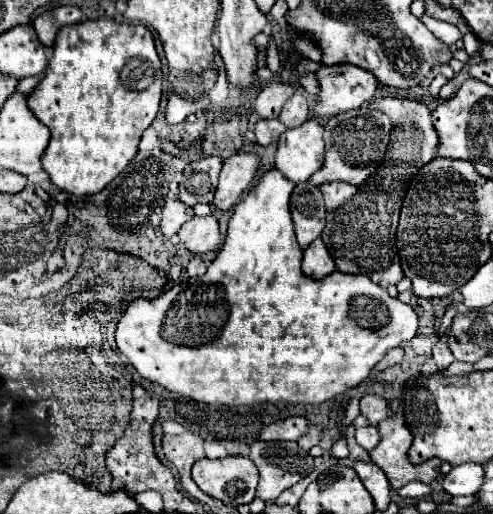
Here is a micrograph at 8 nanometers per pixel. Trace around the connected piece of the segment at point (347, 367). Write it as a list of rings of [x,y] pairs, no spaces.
[[[276,168],[266,172],[262,176],[262,180],[234,208],[234,214],[232,214],[228,222],[224,246],[218,252],[218,256],[214,258],[214,262],[208,266],[204,276],[178,282],[176,286],[172,286],[168,292],[160,294],[158,298],[152,298],[152,300],[136,298],[136,300],[132,300],[128,304],[124,316],[116,324],[116,344],[118,344],[118,350],[128,358],[128,362],[140,372],[142,378],[146,378],[150,382],[156,382],[156,384],[164,386],[170,392],[188,396],[188,398],[204,402],[204,404],[252,406],[252,404],[276,404],[280,403],[280,400],[284,404],[322,404],[326,400],[332,400],[338,394],[346,392],[348,388],[354,388],[360,382],[364,382],[368,378],[368,374],[370,374],[370,370],[386,356],[388,350],[392,350],[396,346],[402,346],[404,342],[408,342],[408,340],[412,340],[416,336],[416,332],[418,332],[418,316],[416,316],[416,312],[408,304],[400,302],[398,298],[392,298],[386,292],[386,288],[374,284],[368,276],[342,274],[338,270],[328,274],[322,280],[312,280],[312,278],[304,276],[304,272],[300,268],[302,250],[298,248],[298,242],[296,242],[296,236],[294,236],[290,206],[288,206],[292,188],[294,188],[294,184],[288,182]]]

